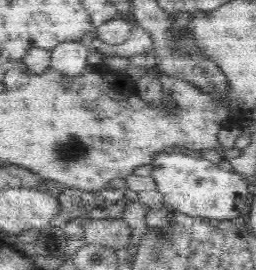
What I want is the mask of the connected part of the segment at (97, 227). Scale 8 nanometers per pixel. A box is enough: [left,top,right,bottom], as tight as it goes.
[84,219,130,251]

